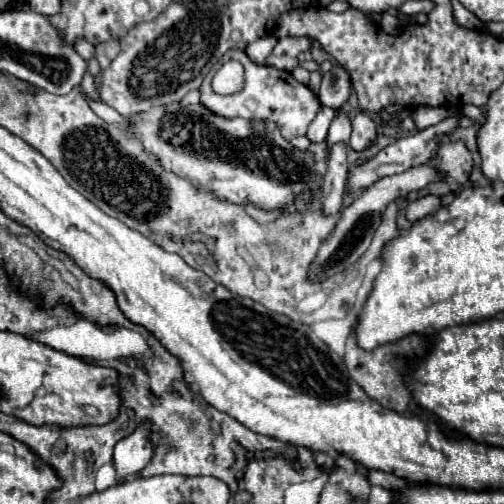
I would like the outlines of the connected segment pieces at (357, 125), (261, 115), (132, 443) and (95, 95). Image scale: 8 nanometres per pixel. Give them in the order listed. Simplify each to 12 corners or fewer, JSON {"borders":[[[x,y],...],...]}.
{"borders":[[[368,113],[352,121],[350,147],[368,149],[378,137],[376,121]],[[250,61],[244,89],[216,95],[214,73],[200,105],[226,119],[274,121],[286,141],[306,133],[320,99],[288,71]],[[142,421],[116,443],[120,483],[152,459],[152,423]],[[84,75],[80,89],[88,99],[100,101],[100,93],[94,85],[94,77]]]}

